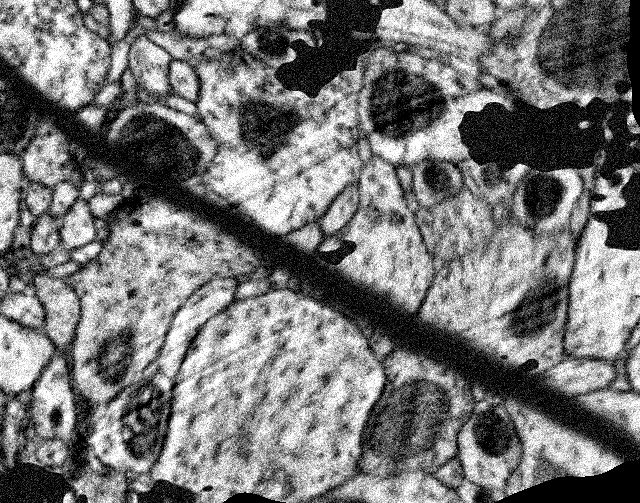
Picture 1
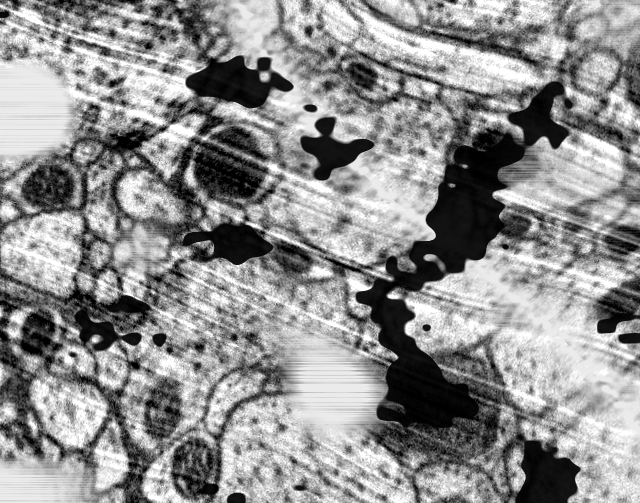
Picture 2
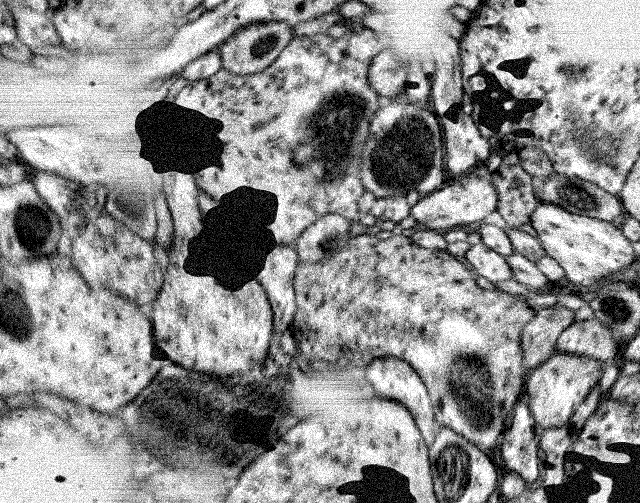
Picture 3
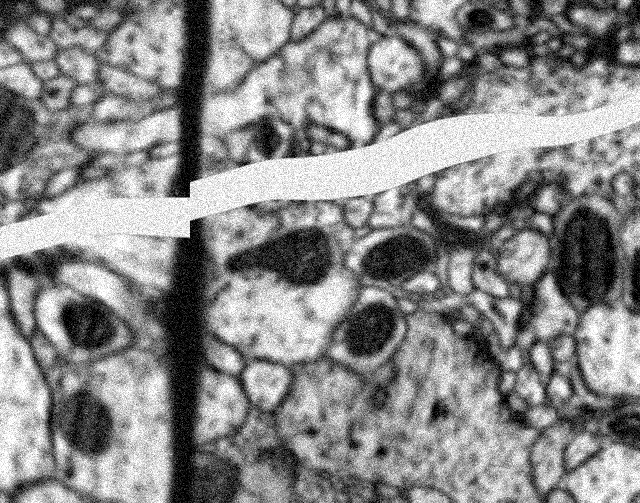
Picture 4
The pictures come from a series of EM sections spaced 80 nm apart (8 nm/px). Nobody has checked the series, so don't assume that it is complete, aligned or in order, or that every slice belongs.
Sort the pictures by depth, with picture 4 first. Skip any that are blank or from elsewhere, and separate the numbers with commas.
4, 1, 2, 3

